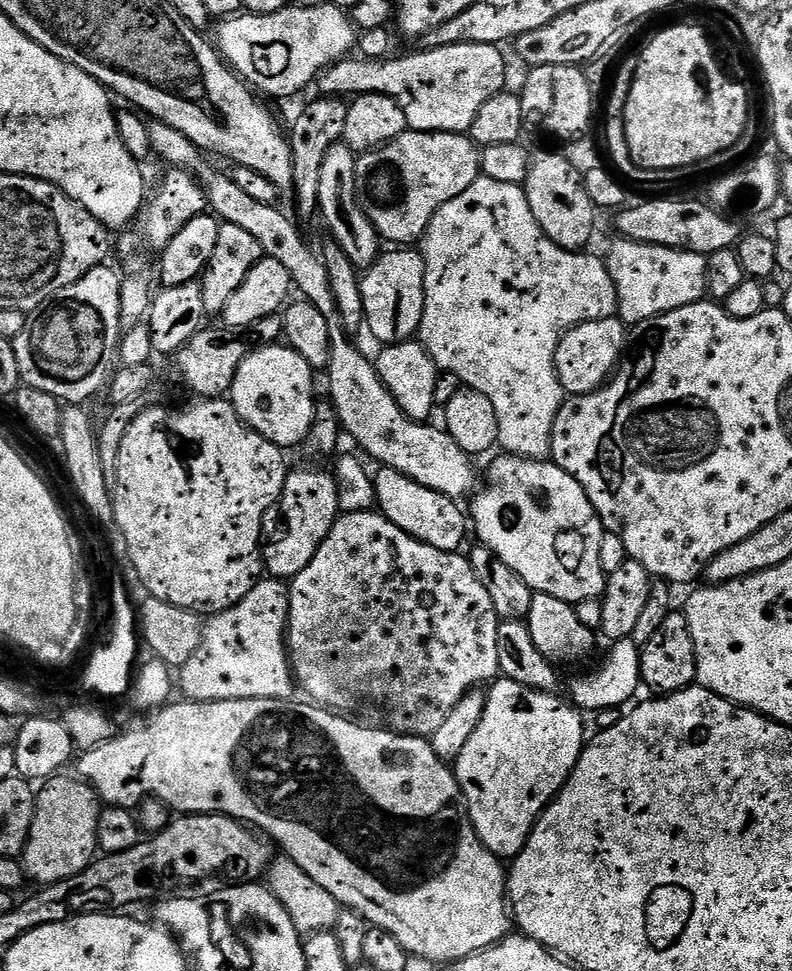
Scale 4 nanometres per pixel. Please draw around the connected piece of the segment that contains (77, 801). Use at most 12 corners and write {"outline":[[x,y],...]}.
{"outline":[[75,775],[36,792],[22,853],[37,885],[97,859],[102,801]]}

